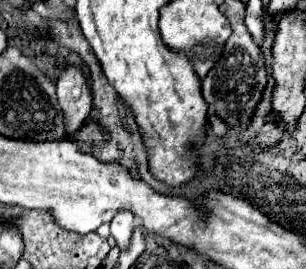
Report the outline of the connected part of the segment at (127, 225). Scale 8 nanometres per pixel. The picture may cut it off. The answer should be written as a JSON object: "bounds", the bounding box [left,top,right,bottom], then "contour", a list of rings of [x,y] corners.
{"bounds":[111,210,135,250],"contour":[[[119,210],[115,214],[115,218],[111,220],[111,236],[117,240],[117,246],[121,250],[125,246],[129,246],[129,236],[133,232],[133,224],[135,224],[135,216],[131,210]]]}

